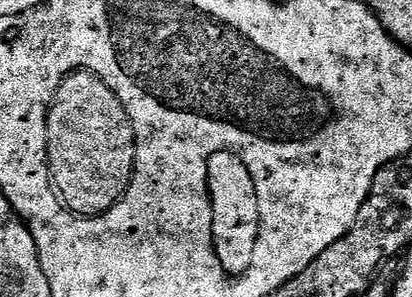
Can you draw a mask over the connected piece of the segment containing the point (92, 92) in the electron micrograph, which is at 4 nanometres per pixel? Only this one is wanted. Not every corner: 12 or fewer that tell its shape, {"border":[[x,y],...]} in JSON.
{"border":[[89,71],[46,113],[54,190],[104,215],[134,175],[132,121]]}

